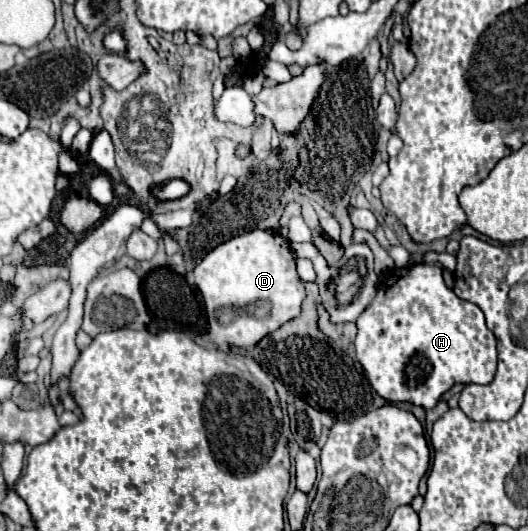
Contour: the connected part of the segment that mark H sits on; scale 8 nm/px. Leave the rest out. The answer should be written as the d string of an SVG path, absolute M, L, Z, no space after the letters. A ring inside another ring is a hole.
M412 264L406 268L394 268L382 276L378 294L372 304L356 320L356 356L362 364L372 388L388 402L412 402L434 408L438 398L454 384L490 384L496 374L498 354L496 338L486 328L482 310L458 298L442 278L442 268L434 264Z

